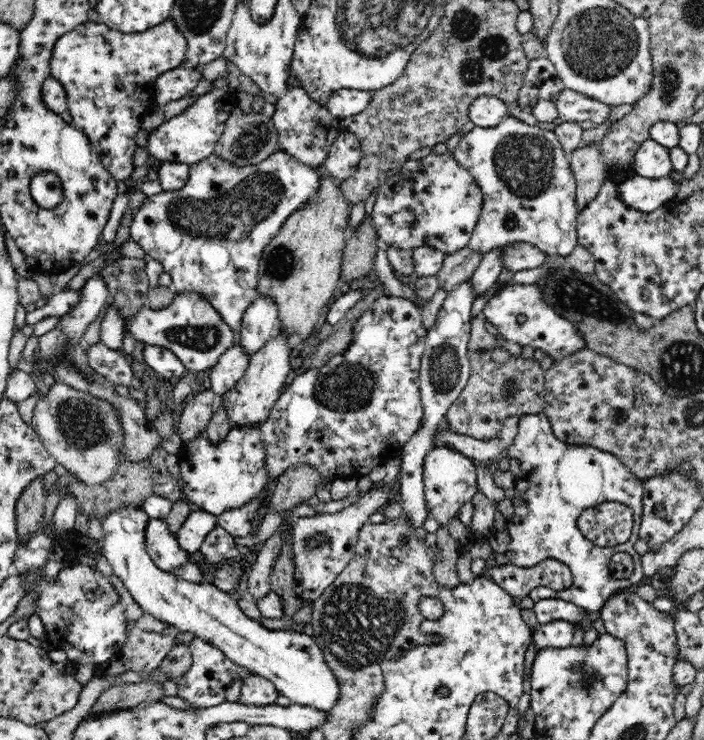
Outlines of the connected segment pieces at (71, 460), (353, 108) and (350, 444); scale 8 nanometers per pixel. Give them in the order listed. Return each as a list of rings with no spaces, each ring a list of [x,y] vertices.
[[[55,382],[39,397],[31,427],[56,462],[72,472],[80,485],[86,485],[85,490],[104,484],[114,476],[124,449],[123,430],[117,412],[105,400],[76,390],[69,384]]]
[[[340,88],[334,94],[330,94],[326,108],[330,115],[344,120],[364,112],[369,108],[368,104],[372,102],[372,98],[374,98],[374,91],[371,90]]]
[[[383,294],[378,300],[374,301],[374,304],[371,304],[369,311],[363,314],[358,319],[358,322],[354,324],[351,343],[343,353],[331,356],[326,361],[326,364],[323,364],[321,367],[306,369],[289,384],[285,392],[276,400],[276,404],[274,404],[274,408],[272,408],[272,412],[270,412],[270,416],[268,416],[260,426],[262,427],[262,440],[266,447],[269,475],[272,476],[272,478],[282,476],[290,467],[308,464],[313,470],[316,470],[324,480],[344,478],[356,479],[358,481],[365,475],[370,474],[377,466],[386,465],[390,460],[401,458],[404,444],[406,444],[408,439],[417,431],[423,415],[421,396],[419,393],[419,374],[428,329],[423,325],[422,320],[422,311],[408,299]]]

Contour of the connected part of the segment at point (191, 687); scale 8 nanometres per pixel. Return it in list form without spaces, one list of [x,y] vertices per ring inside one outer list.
[[[195,637],[189,643],[189,647],[192,653],[192,664],[177,680],[178,696],[188,700],[191,706],[196,708],[208,708],[226,702],[226,690],[234,684],[234,680],[246,680],[245,668],[230,660],[222,650],[200,637]]]

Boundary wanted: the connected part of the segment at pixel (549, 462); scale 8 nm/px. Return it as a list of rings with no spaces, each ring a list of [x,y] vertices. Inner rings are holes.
[[[543,412],[518,417],[514,442],[505,454],[518,459],[522,470],[516,479],[516,495],[512,500],[514,517],[504,525],[506,536],[510,538],[507,556],[513,565],[519,567],[534,566],[546,559],[558,560],[571,570],[573,576],[567,590],[555,593],[551,589],[537,589],[530,598],[535,602],[544,598],[558,598],[586,611],[600,611],[612,596],[644,578],[641,556],[634,549],[635,542],[639,540],[636,528],[624,543],[602,547],[585,538],[577,524],[582,511],[610,502],[632,508],[636,520],[640,520],[645,492],[643,480],[638,479],[622,461],[611,452],[558,440]],[[616,552],[626,552],[633,558],[634,571],[627,579],[613,579],[608,571],[610,558]]]

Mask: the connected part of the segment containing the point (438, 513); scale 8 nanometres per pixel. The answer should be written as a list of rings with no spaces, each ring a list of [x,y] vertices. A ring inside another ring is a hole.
[[[438,445],[426,453],[423,464],[425,504],[430,517],[440,526],[456,518],[458,510],[472,500],[478,492],[477,471],[473,461],[450,446]]]

